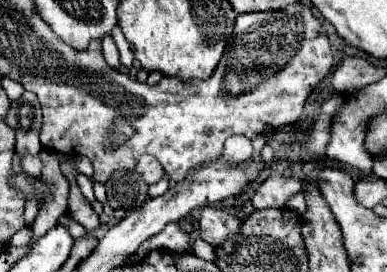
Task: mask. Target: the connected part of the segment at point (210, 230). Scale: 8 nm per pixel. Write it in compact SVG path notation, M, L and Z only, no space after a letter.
M204 207L198 215L200 239L212 245L214 249L222 247L230 237L238 235L242 229L242 221L238 221L232 213L222 207Z

